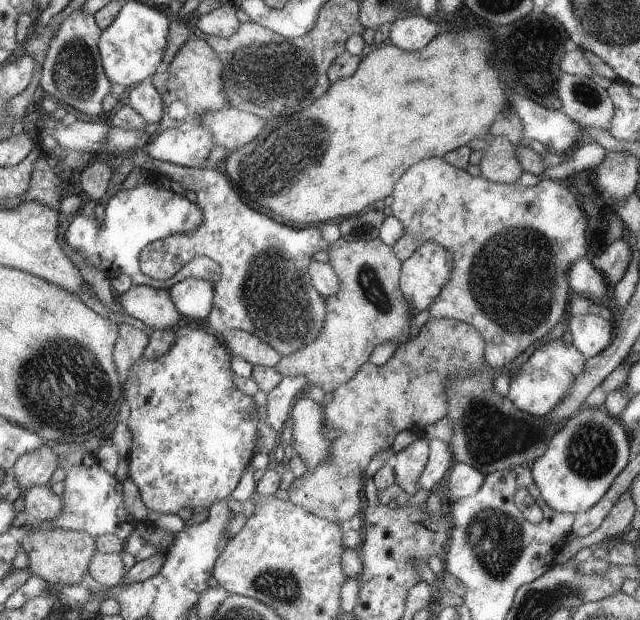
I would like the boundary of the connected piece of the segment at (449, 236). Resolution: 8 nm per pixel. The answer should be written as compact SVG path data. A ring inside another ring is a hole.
M430 158L420 160L412 168L408 168L401 179L397 181L396 187L391 193L394 202L390 206L392 215L399 219L403 225L402 237L394 244L393 249L402 263L406 261L413 253L421 247L424 242L431 241L447 249L453 255L453 271L448 283L441 289L440 295L429 307L430 319L458 320L473 325L482 334L485 340L485 363L491 368L504 368L505 365L514 361L518 355L528 349L534 341L542 340L544 335L554 329L554 325L564 317L564 309L568 303L568 282L569 269L577 263L581 257L586 257L586 221L584 213L576 201L576 197L564 187L563 182L551 180L546 177L540 180L538 185L528 187L522 184L501 184L491 182L489 179L480 176L474 177L466 170L458 169L450 165L442 158Z

